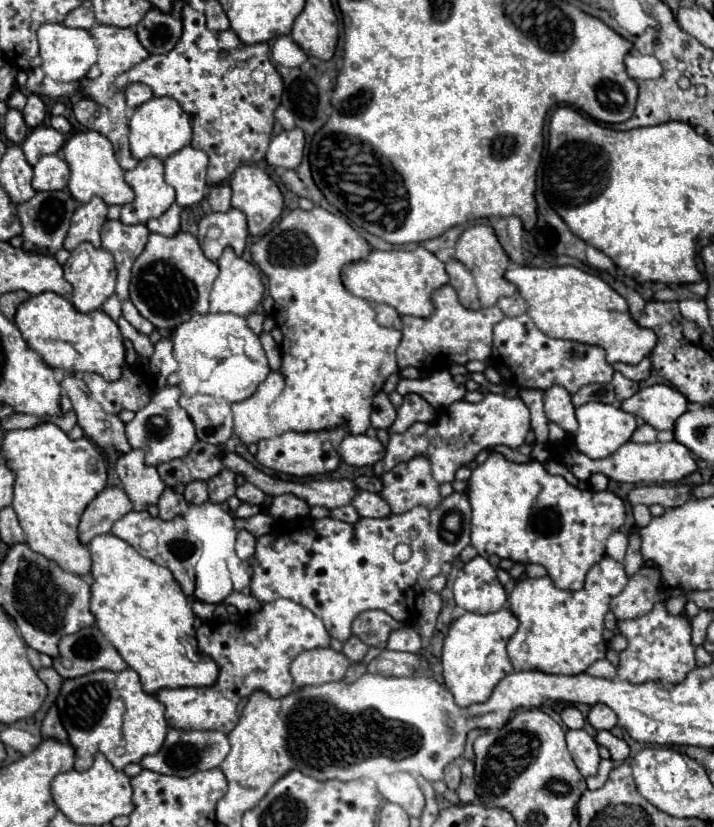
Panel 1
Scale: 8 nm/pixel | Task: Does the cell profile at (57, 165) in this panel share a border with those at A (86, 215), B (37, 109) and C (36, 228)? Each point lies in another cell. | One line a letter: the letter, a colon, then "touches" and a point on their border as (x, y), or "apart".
A: apart
B: apart
C: touches (50, 190)

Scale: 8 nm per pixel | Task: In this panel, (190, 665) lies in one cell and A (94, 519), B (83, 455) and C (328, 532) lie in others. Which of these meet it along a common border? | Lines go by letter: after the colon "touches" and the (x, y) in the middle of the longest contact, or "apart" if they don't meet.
A: touches (97, 535)
B: touches (91, 559)
C: apart

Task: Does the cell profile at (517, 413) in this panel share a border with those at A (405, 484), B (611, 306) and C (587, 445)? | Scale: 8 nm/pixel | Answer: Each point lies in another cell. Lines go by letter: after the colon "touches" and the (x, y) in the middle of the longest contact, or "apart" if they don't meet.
A: touches (411, 459)
B: apart
C: apart

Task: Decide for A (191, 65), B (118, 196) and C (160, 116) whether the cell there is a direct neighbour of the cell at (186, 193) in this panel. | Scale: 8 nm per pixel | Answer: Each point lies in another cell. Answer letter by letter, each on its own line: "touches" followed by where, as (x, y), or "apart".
A: touches (207, 161)
B: apart
C: touches (177, 151)

